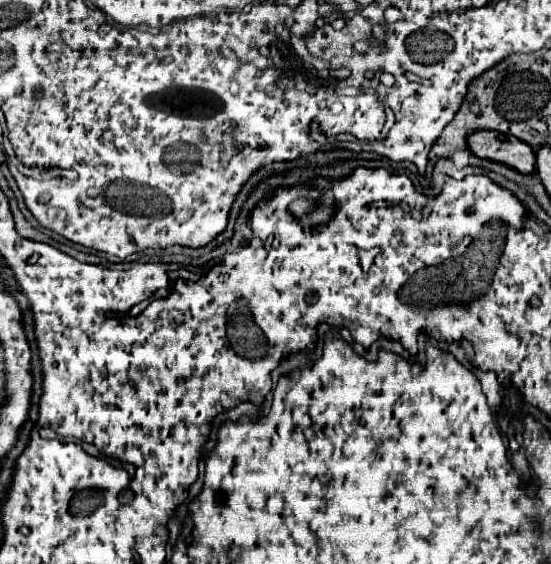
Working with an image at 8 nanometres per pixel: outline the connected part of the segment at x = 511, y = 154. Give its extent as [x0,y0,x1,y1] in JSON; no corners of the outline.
[469,130,535,174]

